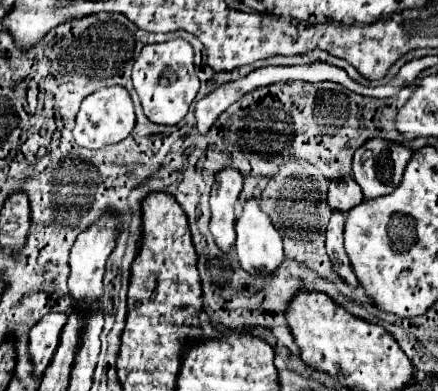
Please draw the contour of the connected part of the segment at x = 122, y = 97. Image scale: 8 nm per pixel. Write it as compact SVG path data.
M105 86L89 94L77 114L75 128L73 128L73 140L83 146L83 148L103 148L107 144L121 142L131 134L135 126L135 110L133 110L133 100L131 94L123 86Z

